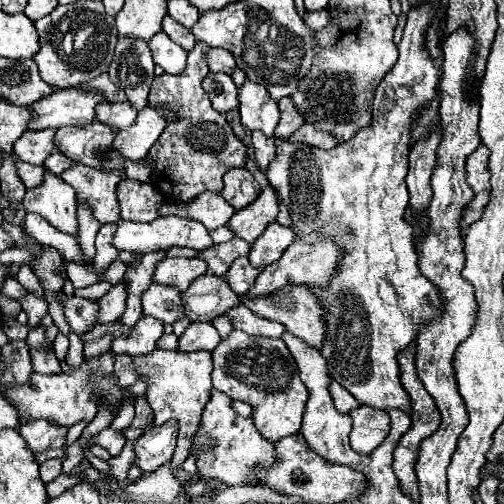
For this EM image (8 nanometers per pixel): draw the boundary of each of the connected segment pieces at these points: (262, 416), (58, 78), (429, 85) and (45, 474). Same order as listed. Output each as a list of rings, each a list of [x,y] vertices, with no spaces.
[[[233,329],[229,337],[213,349],[213,363],[213,387],[227,393],[231,399],[251,405],[251,419],[255,421],[255,427],[263,439],[277,443],[279,439],[301,429],[309,391],[299,379],[297,363],[281,339],[251,337]]]
[[[77,1],[57,5],[49,15],[35,21],[41,49],[33,57],[43,81],[57,87],[75,87],[107,73],[117,45],[115,19],[105,13],[101,1]]]
[[[427,1],[407,13],[407,23],[403,29],[401,43],[397,45],[399,61],[379,83],[373,99],[373,125],[367,131],[359,131],[355,139],[343,145],[323,151],[317,147],[307,147],[303,143],[289,143],[287,139],[277,141],[277,153],[265,171],[269,185],[275,189],[277,197],[287,205],[291,215],[291,229],[299,239],[307,243],[317,243],[319,239],[331,239],[343,257],[339,267],[327,287],[311,285],[311,293],[319,299],[325,321],[325,339],[321,345],[321,355],[327,359],[331,377],[345,387],[361,405],[377,409],[401,409],[411,411],[411,401],[403,391],[399,381],[397,353],[403,351],[417,335],[419,327],[429,319],[435,319],[441,311],[439,289],[419,273],[417,253],[413,245],[415,229],[403,219],[409,205],[409,191],[405,177],[409,171],[409,131],[413,115],[417,109],[429,103],[437,87],[437,67],[423,47],[423,31],[431,23],[431,15],[437,13],[437,3]]]
[[[49,459],[49,461],[45,461],[45,463],[39,467],[41,479],[43,479],[45,483],[53,481],[53,479],[61,473],[61,465],[63,465],[63,459]]]

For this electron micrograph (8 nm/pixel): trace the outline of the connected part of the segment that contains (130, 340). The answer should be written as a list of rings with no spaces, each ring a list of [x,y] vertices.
[[[143,315],[139,323],[133,327],[129,337],[117,337],[111,345],[111,351],[115,349],[117,355],[147,355],[153,349],[157,349],[157,341],[163,335],[163,323],[157,319],[151,319],[149,315]]]

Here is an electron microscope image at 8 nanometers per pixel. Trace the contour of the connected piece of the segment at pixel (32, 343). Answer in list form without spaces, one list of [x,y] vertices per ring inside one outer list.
[[[37,325],[33,329],[29,329],[27,335],[27,343],[31,349],[31,361],[33,361],[33,369],[37,373],[59,373],[59,361],[53,353],[53,343],[45,337],[45,327]]]

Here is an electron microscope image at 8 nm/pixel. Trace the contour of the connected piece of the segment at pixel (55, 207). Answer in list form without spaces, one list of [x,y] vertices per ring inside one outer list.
[[[45,173],[43,185],[29,189],[25,193],[23,205],[29,213],[37,213],[47,219],[57,231],[77,237],[79,223],[77,223],[77,203],[75,203],[75,189],[67,187],[57,175]]]

